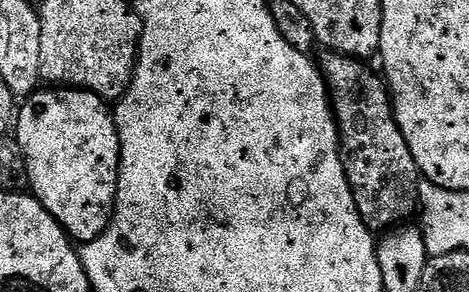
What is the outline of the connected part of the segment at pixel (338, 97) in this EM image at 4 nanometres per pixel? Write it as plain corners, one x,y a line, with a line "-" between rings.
335,52
323,56
325,58
319,59
318,65
330,91
332,111
336,113
340,129
346,176
360,215
373,232
384,232
407,223
422,202
422,175
396,123
385,79
359,58

